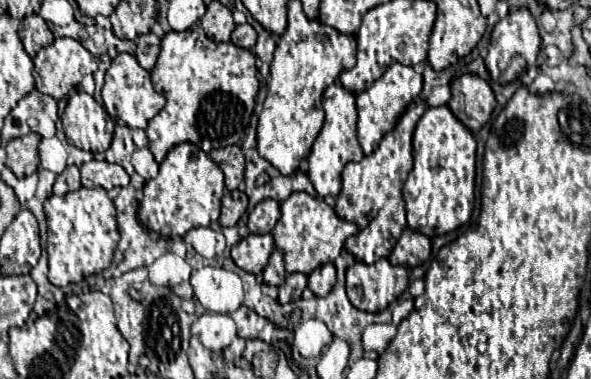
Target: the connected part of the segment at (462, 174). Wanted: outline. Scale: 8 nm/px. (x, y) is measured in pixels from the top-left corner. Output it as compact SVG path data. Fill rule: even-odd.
M427 107L413 133L413 169L403 185L407 225L425 237L445 235L465 225L473 213L475 139L449 107Z

